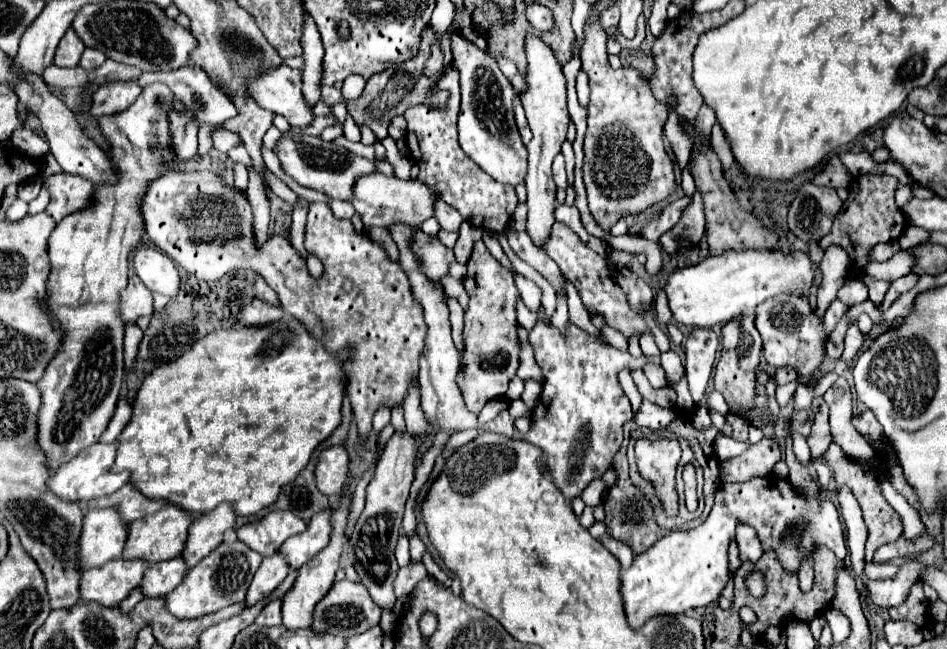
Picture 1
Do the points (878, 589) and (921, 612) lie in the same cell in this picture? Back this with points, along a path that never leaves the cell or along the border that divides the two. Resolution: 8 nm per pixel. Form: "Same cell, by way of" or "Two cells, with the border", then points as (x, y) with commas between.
Two cells, with the border (889, 609), (890, 607), (897, 607), (901, 604), (904, 604), (905, 600), (908, 600), (911, 588), (920, 579)

